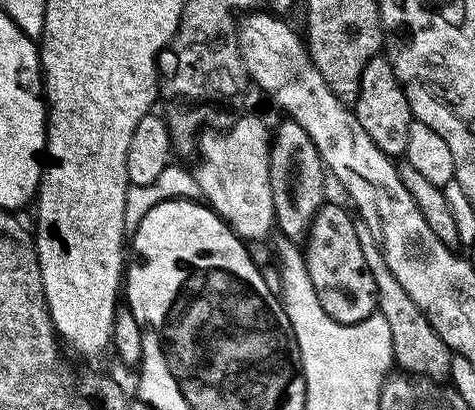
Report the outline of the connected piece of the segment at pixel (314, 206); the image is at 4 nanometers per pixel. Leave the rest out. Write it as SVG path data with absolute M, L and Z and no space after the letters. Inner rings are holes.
M283 120L279 131L274 131L271 142L271 187L273 188L273 208L277 230L288 242L302 243L311 230L311 222L325 205L329 174L319 154L317 144L301 128L301 124Z

